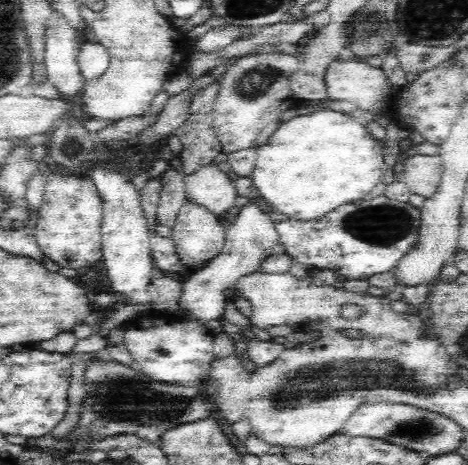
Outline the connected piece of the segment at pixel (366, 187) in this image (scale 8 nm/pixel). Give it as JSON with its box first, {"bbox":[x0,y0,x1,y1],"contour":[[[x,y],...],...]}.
{"bbox":[251,111,391,221],"contour":[[[315,111],[279,123],[277,127],[257,151],[251,179],[261,197],[269,201],[277,213],[295,221],[317,221],[341,205],[363,201],[391,167],[385,163],[381,141],[367,131],[361,119],[345,113]]]}

